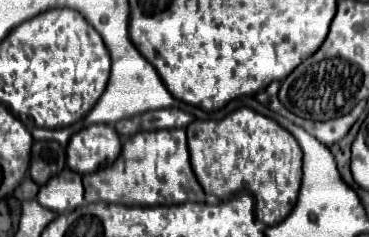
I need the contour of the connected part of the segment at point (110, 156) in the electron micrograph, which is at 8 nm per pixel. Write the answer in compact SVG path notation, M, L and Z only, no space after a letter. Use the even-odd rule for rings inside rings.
M89 126L71 136L67 146L67 166L77 174L89 174L79 170L101 170L101 166L111 166L121 152L121 142L113 126Z

